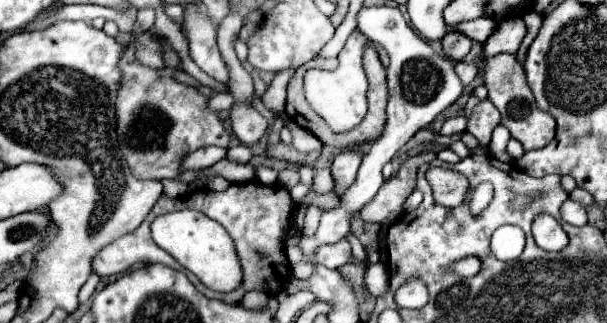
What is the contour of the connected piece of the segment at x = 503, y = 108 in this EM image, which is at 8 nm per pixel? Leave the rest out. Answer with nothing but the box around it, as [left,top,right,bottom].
[484,54,556,152]

